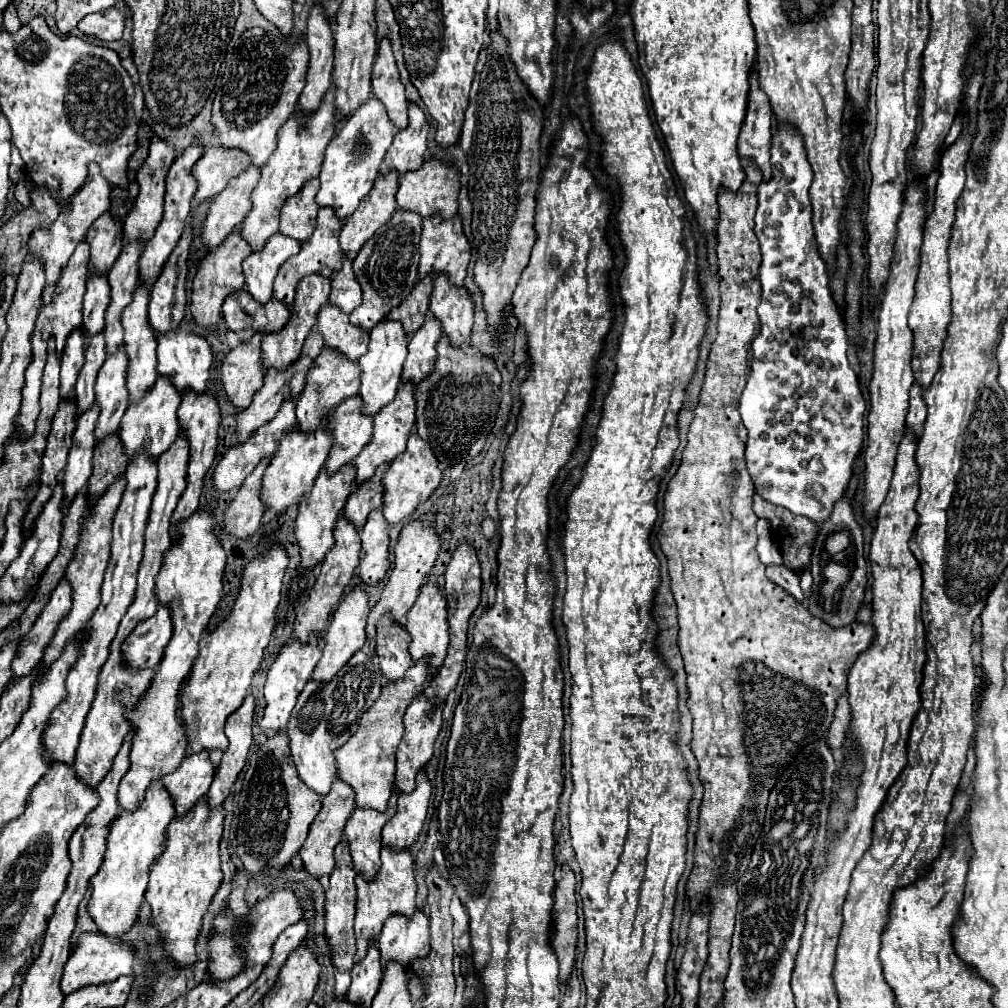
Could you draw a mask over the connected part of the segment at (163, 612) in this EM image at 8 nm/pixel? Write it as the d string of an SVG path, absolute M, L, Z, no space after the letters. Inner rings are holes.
M160 604L156 614L142 622L134 634L126 640L126 646L122 646L122 652L126 658L130 658L130 666L142 666L142 668L156 668L162 660L164 648L170 642L172 636L172 620L170 620L170 608Z

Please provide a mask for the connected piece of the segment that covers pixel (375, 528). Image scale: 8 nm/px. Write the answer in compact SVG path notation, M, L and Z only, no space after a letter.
M376 508L370 512L368 522L360 530L362 554L358 574L366 584L376 584L386 576L388 570L388 528L390 524L382 516L382 510Z

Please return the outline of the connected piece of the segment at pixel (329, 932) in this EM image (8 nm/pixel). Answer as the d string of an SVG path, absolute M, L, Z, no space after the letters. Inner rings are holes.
M342 840L334 848L334 858L336 866L330 876L330 888L326 892L326 938L332 948L332 960L336 966L336 996L344 996L350 986L350 972L356 956L356 934L352 930L354 924L354 912L356 912L356 886L354 886L354 876L356 870L352 866L352 856L348 852L348 842Z

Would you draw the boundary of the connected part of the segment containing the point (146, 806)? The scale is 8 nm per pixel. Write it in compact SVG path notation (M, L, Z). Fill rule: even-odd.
M152 780L138 810L122 810L110 824L104 862L90 880L92 898L88 902L88 912L102 934L122 936L138 918L138 910L148 886L148 866L162 852L162 844L166 840L166 826L172 822L174 816L176 810L170 792L162 788L160 780Z

